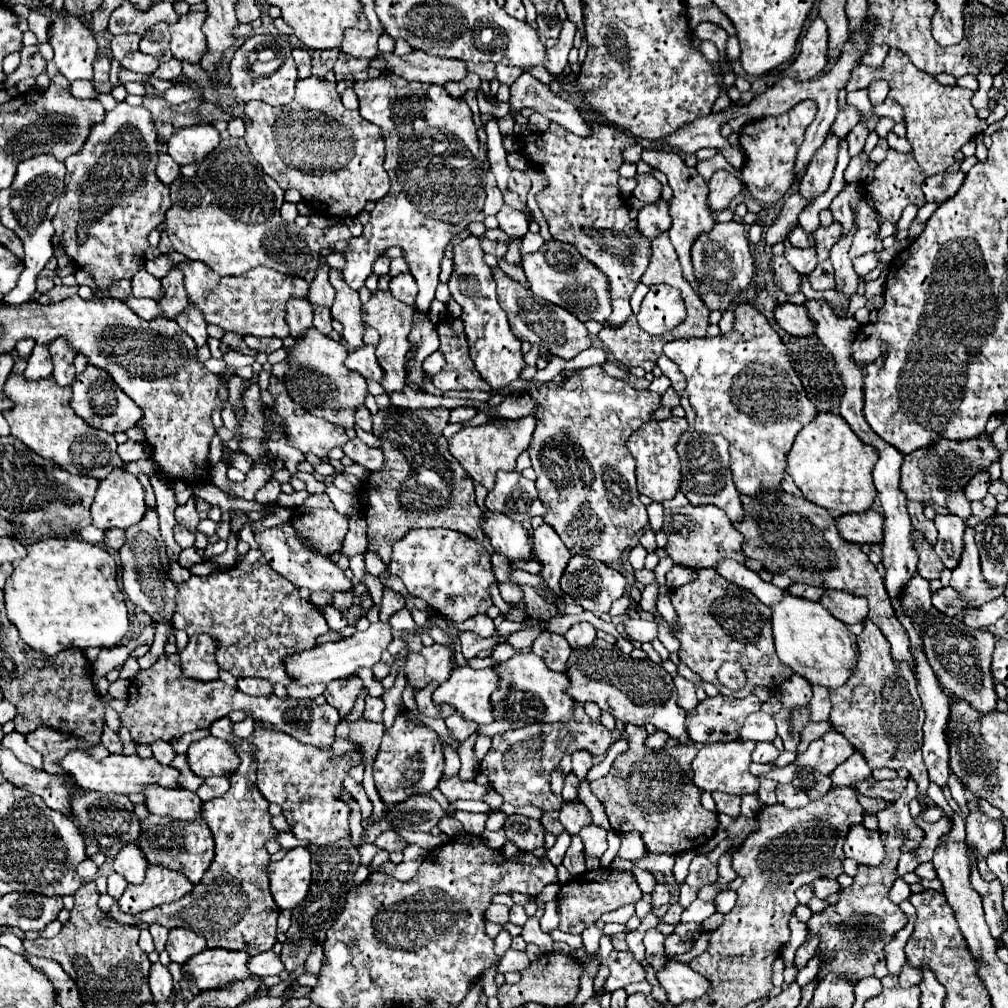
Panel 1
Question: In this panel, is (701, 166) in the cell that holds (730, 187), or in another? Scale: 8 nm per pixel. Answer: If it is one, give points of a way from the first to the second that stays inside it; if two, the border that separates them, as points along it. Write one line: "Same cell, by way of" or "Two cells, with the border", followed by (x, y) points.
Two cells, with the border (707, 182), (720, 169), (731, 172), (731, 174), (740, 178)

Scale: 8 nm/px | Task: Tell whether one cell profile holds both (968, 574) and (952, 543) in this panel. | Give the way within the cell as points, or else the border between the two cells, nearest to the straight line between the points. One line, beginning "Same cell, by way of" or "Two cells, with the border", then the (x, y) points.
Two cells, with the border (952, 570), (954, 570), (954, 568), (959, 567), (959, 563), (961, 562), (964, 549), (964, 534), (967, 527)

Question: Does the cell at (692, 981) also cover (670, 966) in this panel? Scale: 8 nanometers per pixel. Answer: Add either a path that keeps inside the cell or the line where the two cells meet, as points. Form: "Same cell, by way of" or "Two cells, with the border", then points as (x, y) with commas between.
Same cell, by way of (683, 973)

